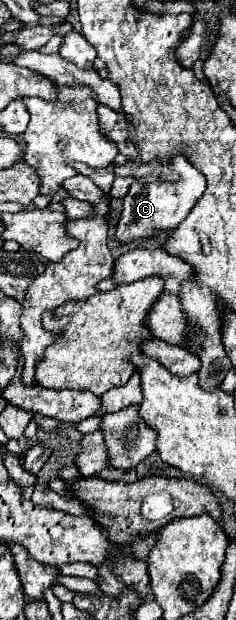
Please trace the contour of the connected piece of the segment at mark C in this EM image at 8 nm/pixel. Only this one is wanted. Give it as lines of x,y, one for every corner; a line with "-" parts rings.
176,156
170,162
170,168
180,174
180,180
174,184
166,184
166,182
146,184
140,180
132,182
130,192
124,198
124,208
114,234
114,240
118,244
140,244
140,242
152,240
158,232
176,230
178,224
188,216
190,208
194,208
194,204
200,200
206,188
204,176
198,170
194,170
194,166
184,160
184,156

